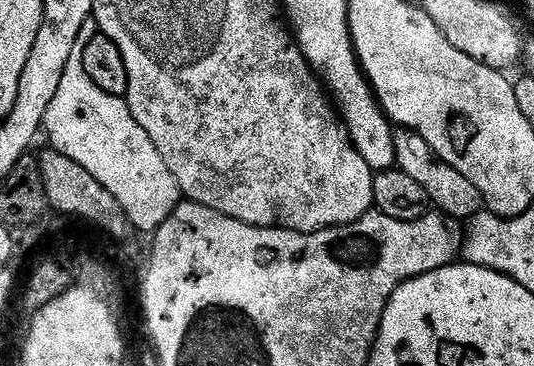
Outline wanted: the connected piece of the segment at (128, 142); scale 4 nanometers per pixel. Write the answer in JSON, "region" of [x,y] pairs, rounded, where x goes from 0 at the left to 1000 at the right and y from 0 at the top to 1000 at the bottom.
{"region":[[[169,46],[148,90],[148,112],[140,112],[140,134],[133,134],[133,167],[125,167],[118,221],[110,221],[110,246],[103,251],[96,287],[88,287],[81,358],[86,372],[92,366],[90,399],[97,410],[155,451],[155,462],[163,462],[163,473],[170,473],[170,484],[178,484],[178,495],[185,495],[185,505],[193,505],[193,516],[200,516],[200,527],[208,527],[208,538],[223,549],[230,582],[255,628],[258,620],[264,631],[287,637],[301,620],[333,555],[341,552],[343,536],[328,484],[320,484],[320,462],[313,462],[313,440],[298,429],[298,407],[290,407],[283,374],[275,374],[275,352],[268,352],[268,342],[253,331],[240,279],[228,262],[185,243],[185,232],[178,232],[178,221],[163,210],[155,189],[155,134],[184,90],[182,55]]]}

